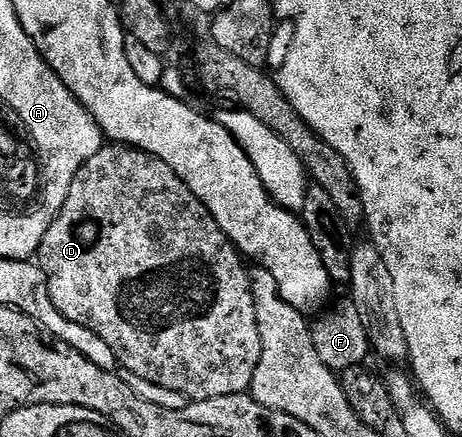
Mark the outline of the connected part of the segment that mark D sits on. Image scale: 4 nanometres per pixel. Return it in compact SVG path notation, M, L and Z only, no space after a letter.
M103 144L102 150L92 155L92 159L88 159L88 163L84 163L80 171L74 174L72 187L64 199L64 207L44 235L36 254L36 261L44 281L46 277L46 289L50 292L51 303L72 324L95 333L110 348L111 355L119 361L117 364L121 368L140 375L148 383L171 388L172 391L180 392L187 399L195 401L212 399L216 395L247 392L255 369L259 366L258 352L262 348L249 270L247 266L244 267L245 262L233 243L226 238L224 231L220 231L216 219L212 219L208 207L204 207L204 203L200 203L200 199L192 195L192 191L183 183L180 175L176 175L176 171L172 171L168 163L156 159L156 155L146 153L143 149L134 149L131 145Z

